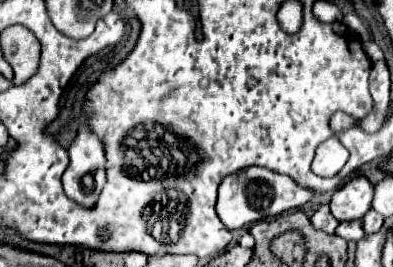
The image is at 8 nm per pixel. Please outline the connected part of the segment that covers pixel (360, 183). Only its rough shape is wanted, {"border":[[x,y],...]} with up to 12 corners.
{"border":[[351,178],[331,198],[339,220],[361,220],[371,210],[373,184]]}

